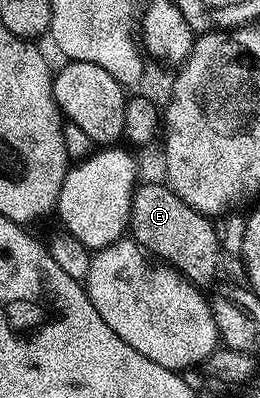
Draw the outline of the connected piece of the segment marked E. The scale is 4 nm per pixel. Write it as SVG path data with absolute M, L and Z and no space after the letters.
M140 183L136 187L135 195L131 197L130 239L134 240L148 257L170 266L180 275L188 278L195 286L204 286L203 284L209 283L219 268L219 236L211 224L214 224L212 217L193 210L193 206L186 204L166 183Z

